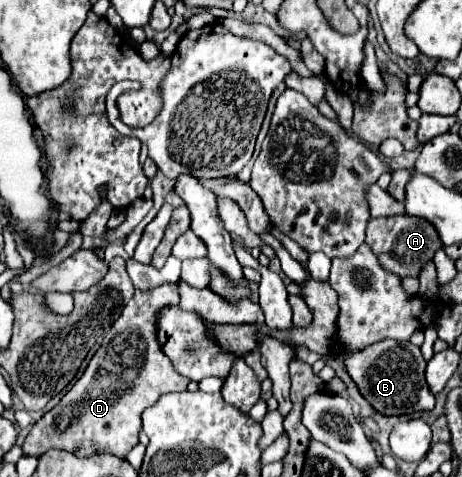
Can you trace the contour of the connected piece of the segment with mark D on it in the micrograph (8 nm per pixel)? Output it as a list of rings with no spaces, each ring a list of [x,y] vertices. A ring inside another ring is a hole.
[[[165,283],[149,293],[135,291],[135,297],[123,307],[79,381],[51,411],[31,425],[23,441],[23,453],[39,457],[57,447],[73,451],[75,455],[109,451],[117,457],[125,457],[139,443],[141,413],[155,405],[161,395],[183,391],[189,385],[187,377],[175,373],[155,341],[155,309],[159,309],[159,305],[179,302],[180,295],[174,283]]]

